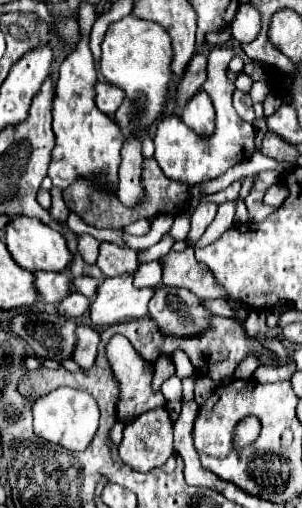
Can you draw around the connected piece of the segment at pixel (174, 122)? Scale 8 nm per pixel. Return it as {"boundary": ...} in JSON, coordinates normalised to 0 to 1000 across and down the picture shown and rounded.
{"boundary":[[[712,93],[685,112],[685,156],[679,156],[669,171],[692,183],[705,211],[712,211],[712,258],[705,258],[705,266],[692,266],[692,270],[652,266],[586,226],[540,230],[520,242],[513,313],[560,352],[613,356],[626,364],[679,360],[692,352],[719,352],[758,329],[785,325],[791,317],[831,309],[851,297],[844,293],[844,266],[851,266],[844,250],[831,242],[811,242],[778,222],[778,215],[765,207],[765,187],[778,179],[778,167],[745,148],[765,112],[772,112],[772,100],[745,96],[745,93]]]}

